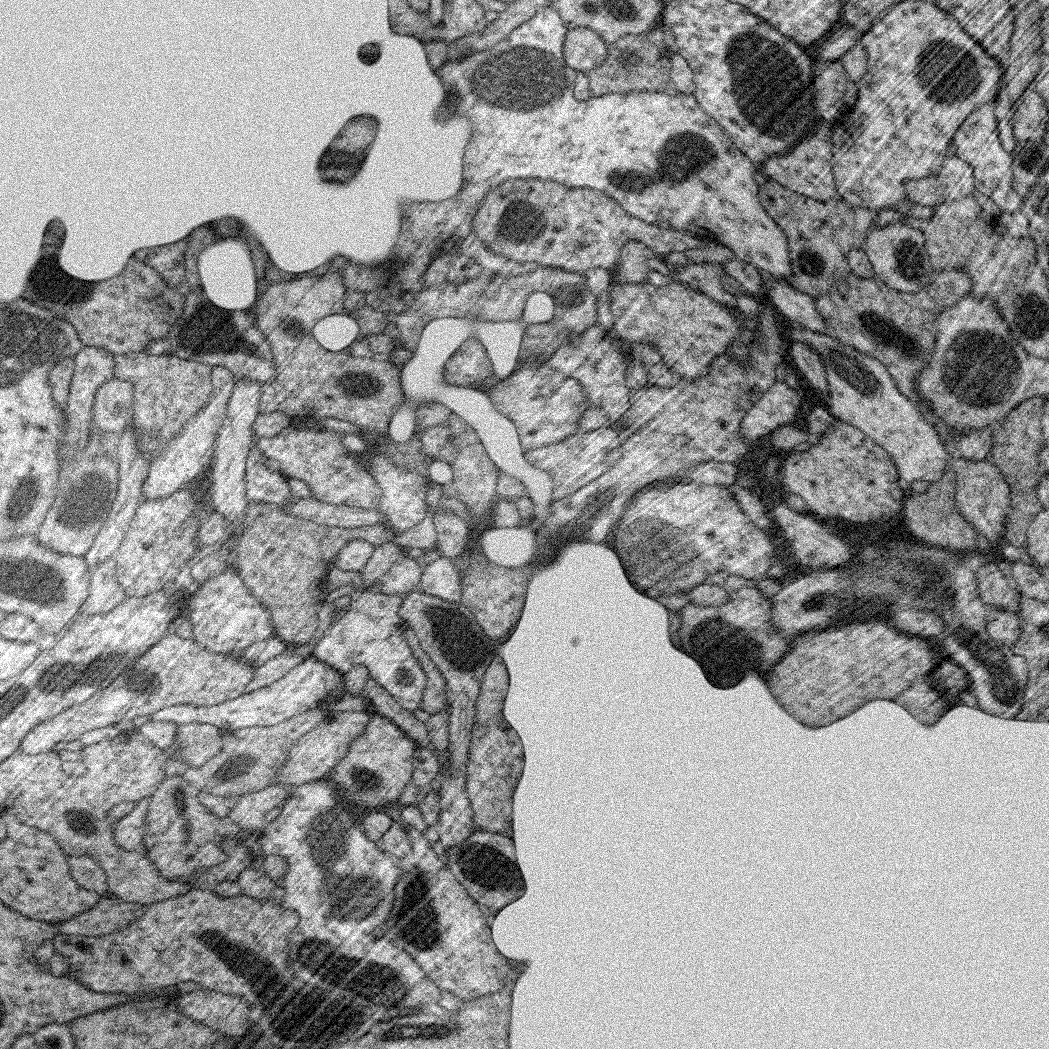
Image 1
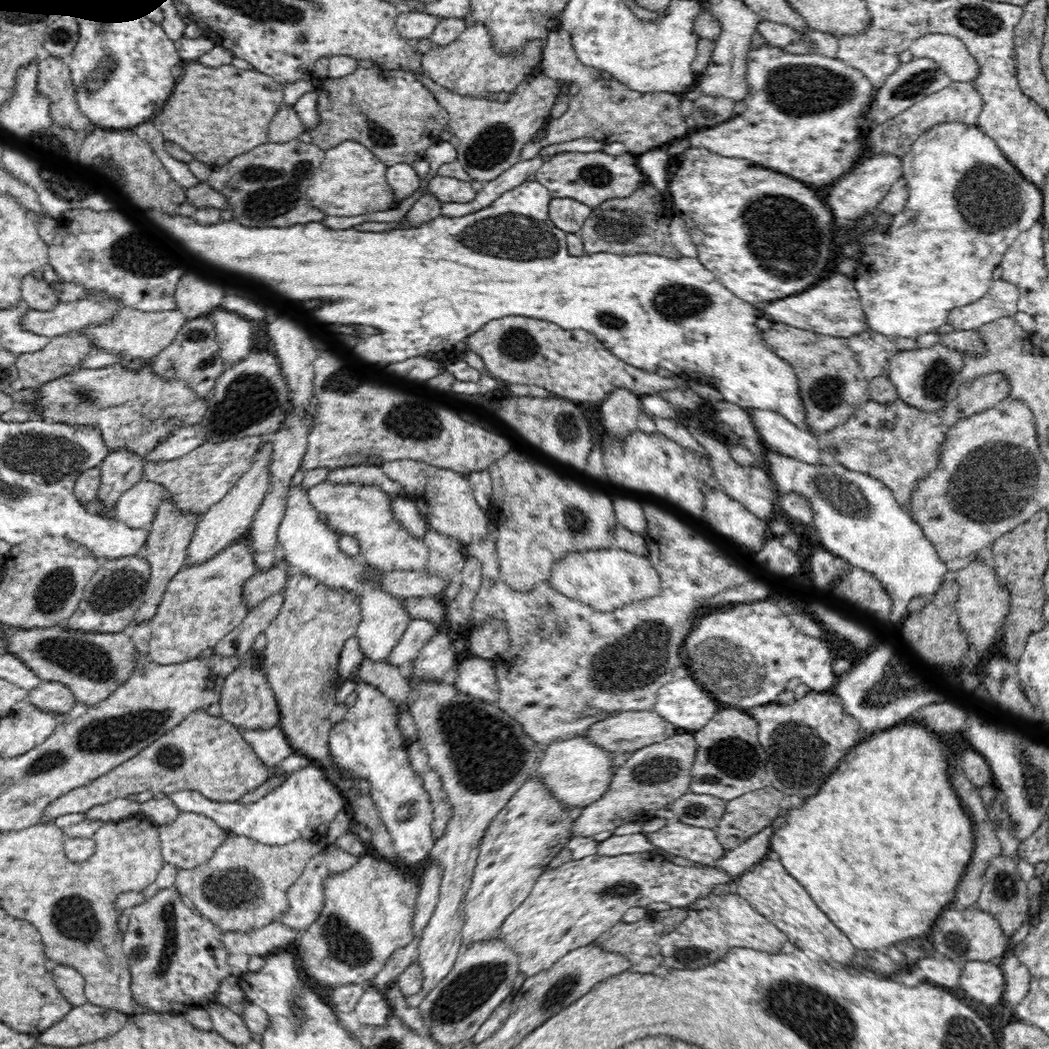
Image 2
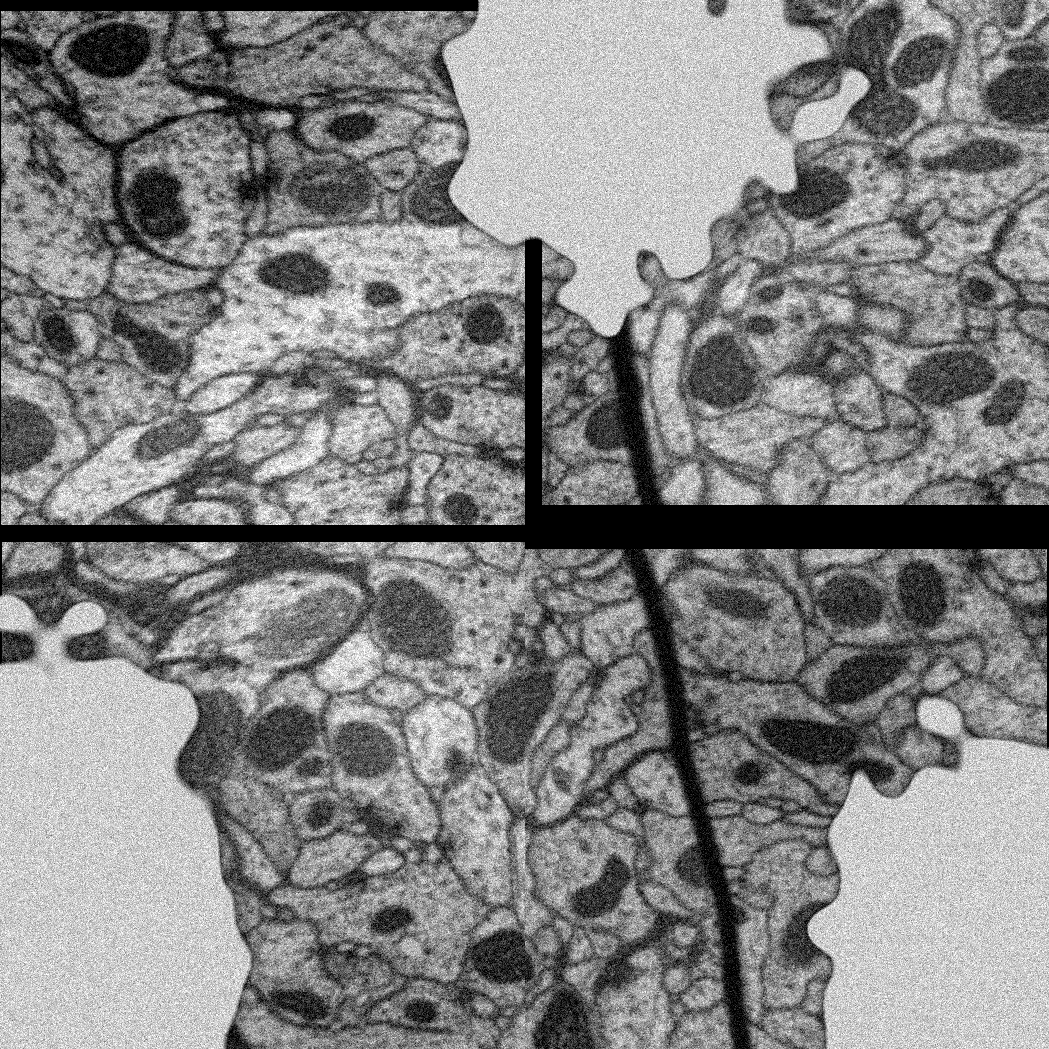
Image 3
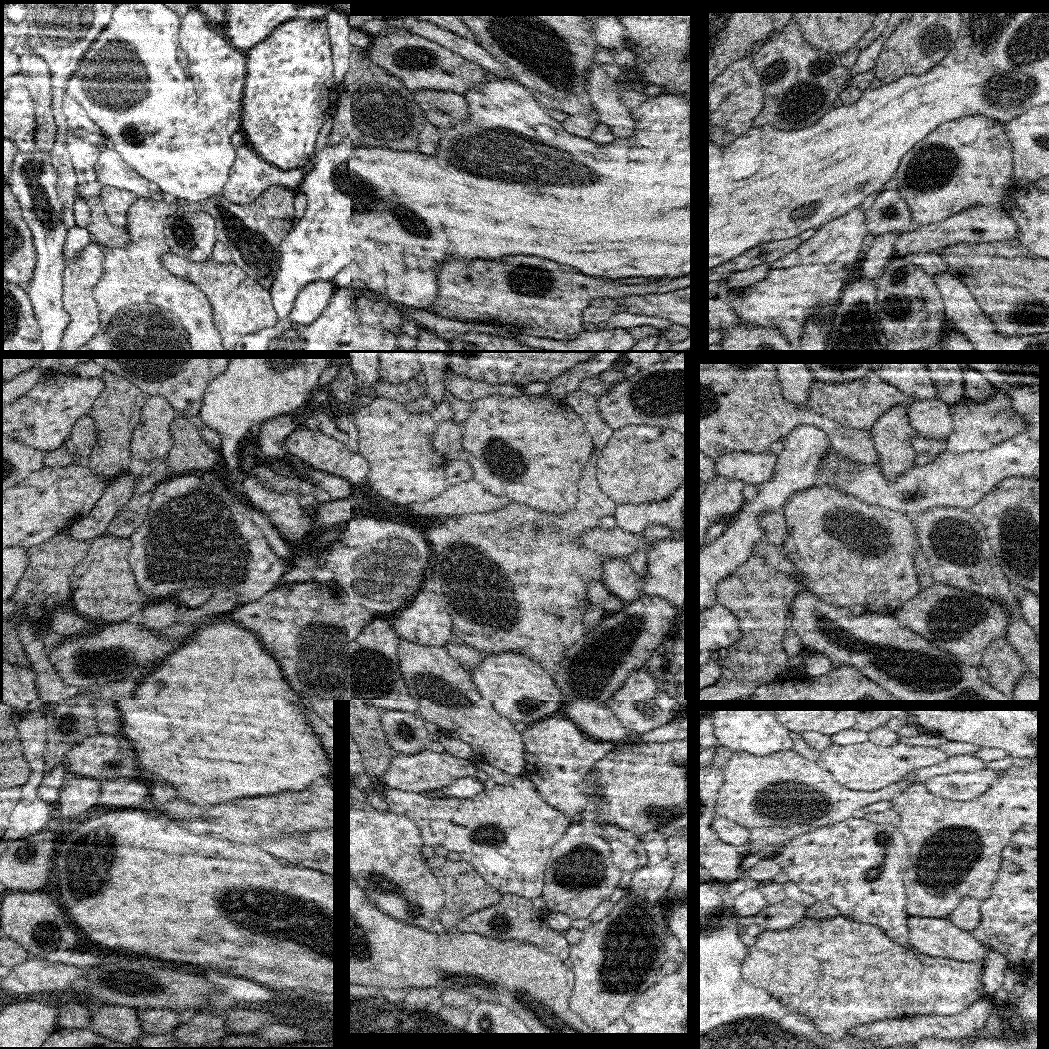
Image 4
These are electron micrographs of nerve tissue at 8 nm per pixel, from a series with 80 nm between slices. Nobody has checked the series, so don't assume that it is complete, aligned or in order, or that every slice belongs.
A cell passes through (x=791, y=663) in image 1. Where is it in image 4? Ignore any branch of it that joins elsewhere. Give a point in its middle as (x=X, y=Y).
(x=203, y=707)

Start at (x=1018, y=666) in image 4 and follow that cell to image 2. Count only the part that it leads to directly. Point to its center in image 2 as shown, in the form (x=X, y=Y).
(x=54, y=697)

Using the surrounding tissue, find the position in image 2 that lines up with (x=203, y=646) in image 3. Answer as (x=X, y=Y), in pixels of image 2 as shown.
(x=804, y=679)

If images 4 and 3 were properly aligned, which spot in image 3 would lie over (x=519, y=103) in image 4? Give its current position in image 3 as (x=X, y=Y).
(x=455, y=131)

